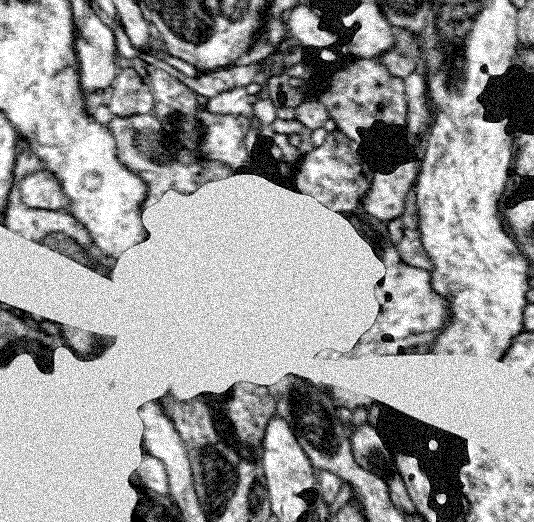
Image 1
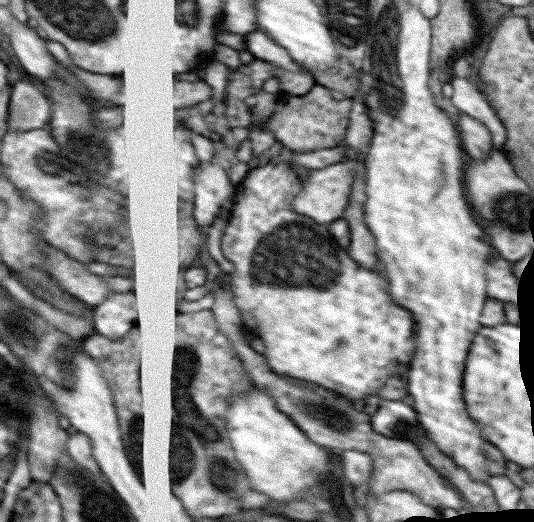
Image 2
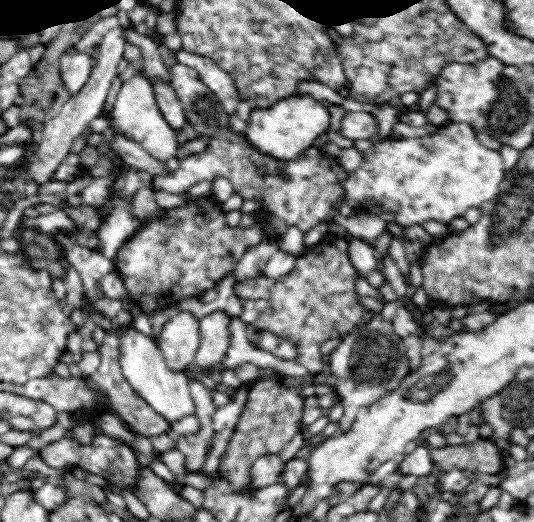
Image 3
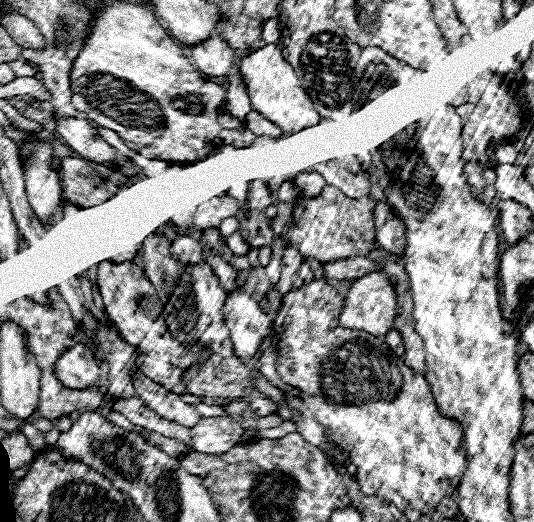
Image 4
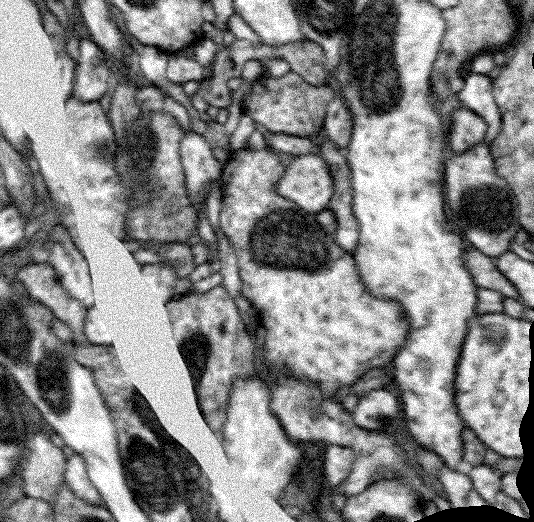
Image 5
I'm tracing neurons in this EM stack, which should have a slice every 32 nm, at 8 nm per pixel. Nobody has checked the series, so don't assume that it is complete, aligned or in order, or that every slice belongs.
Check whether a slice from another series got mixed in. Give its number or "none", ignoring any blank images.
3

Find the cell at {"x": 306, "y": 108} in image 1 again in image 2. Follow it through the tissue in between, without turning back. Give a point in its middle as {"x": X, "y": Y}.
{"x": 262, "y": 139}

